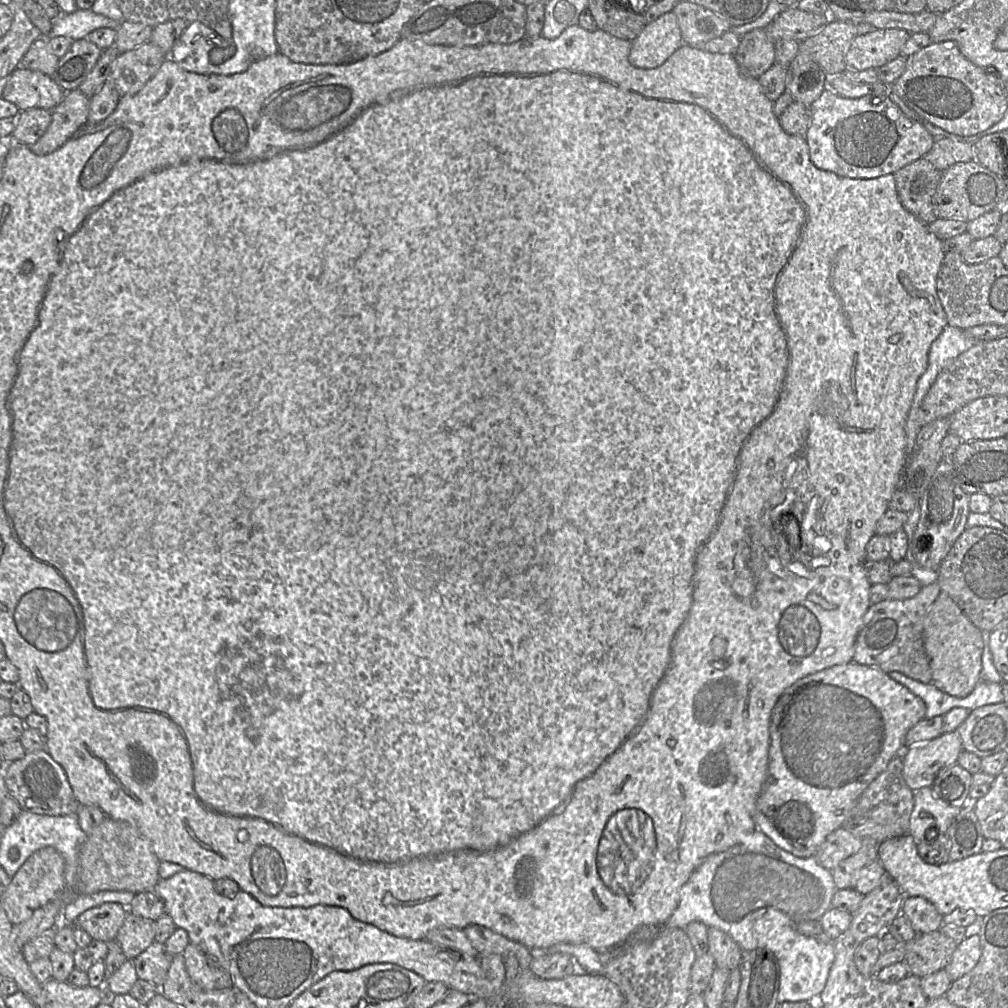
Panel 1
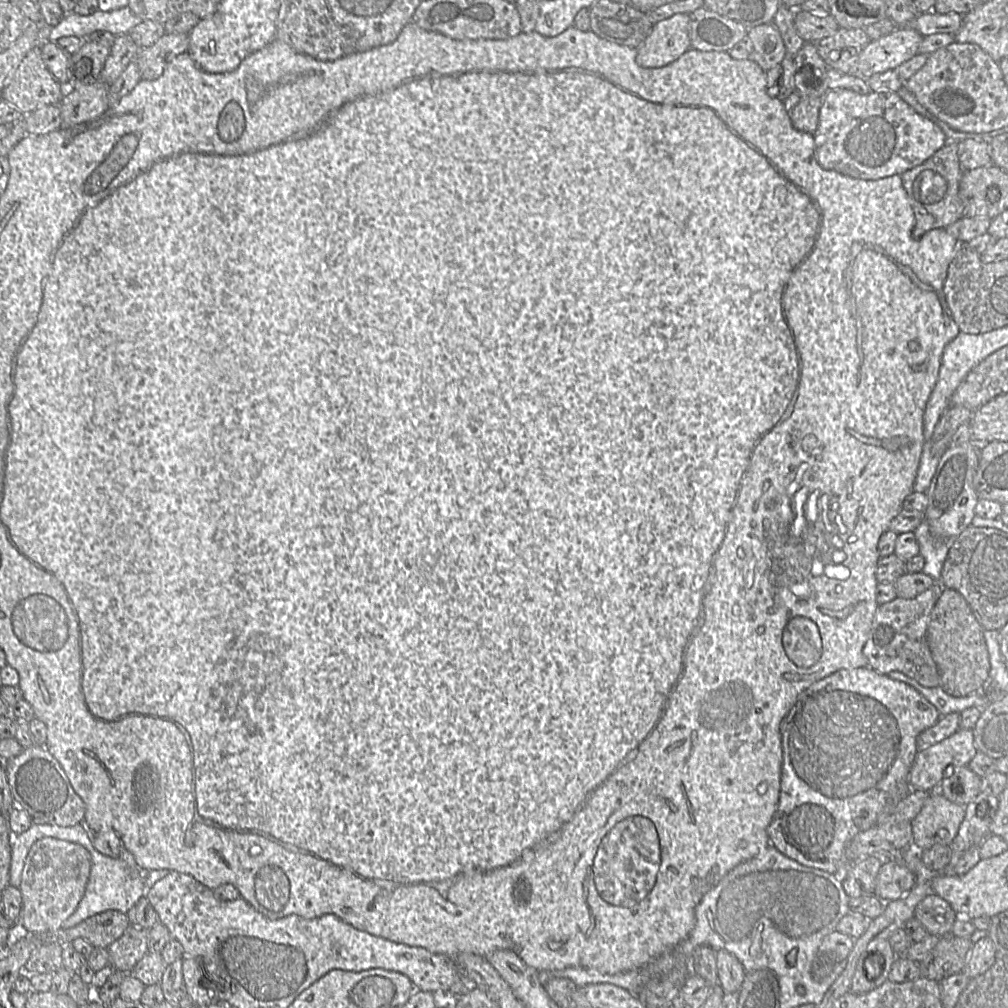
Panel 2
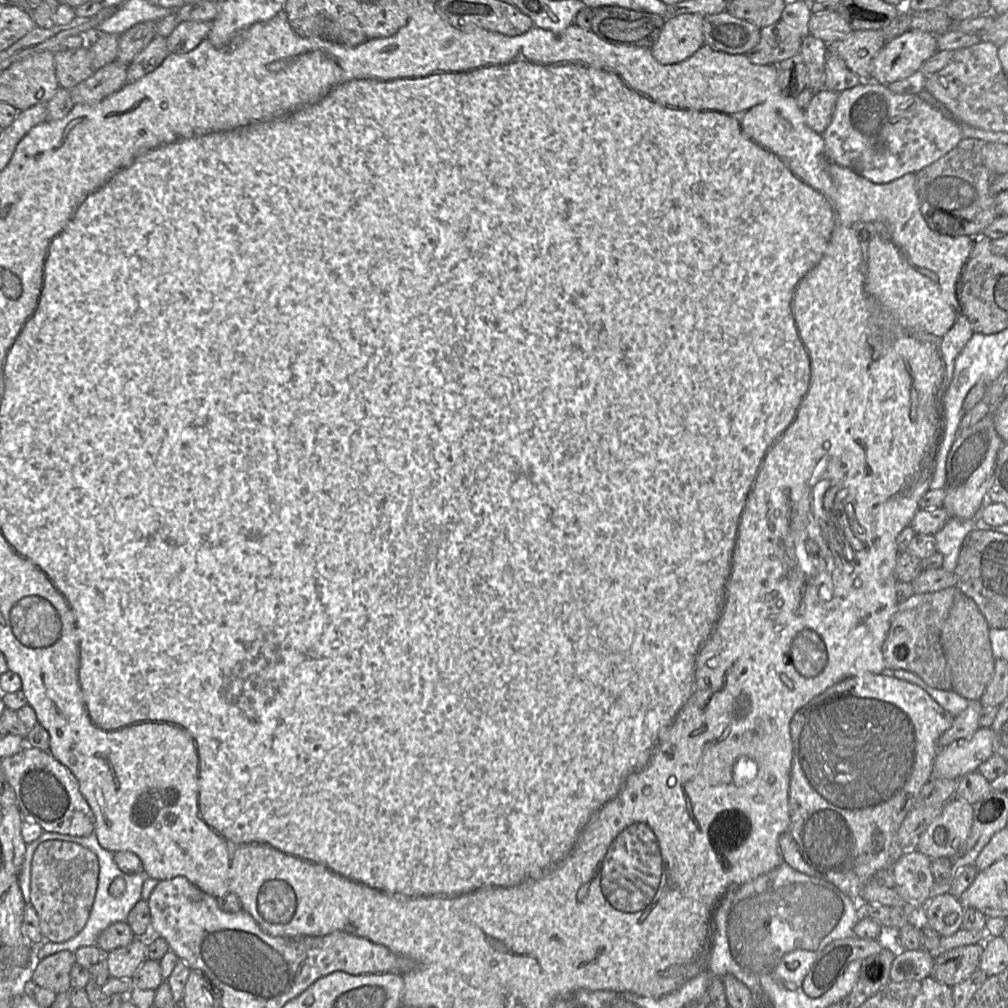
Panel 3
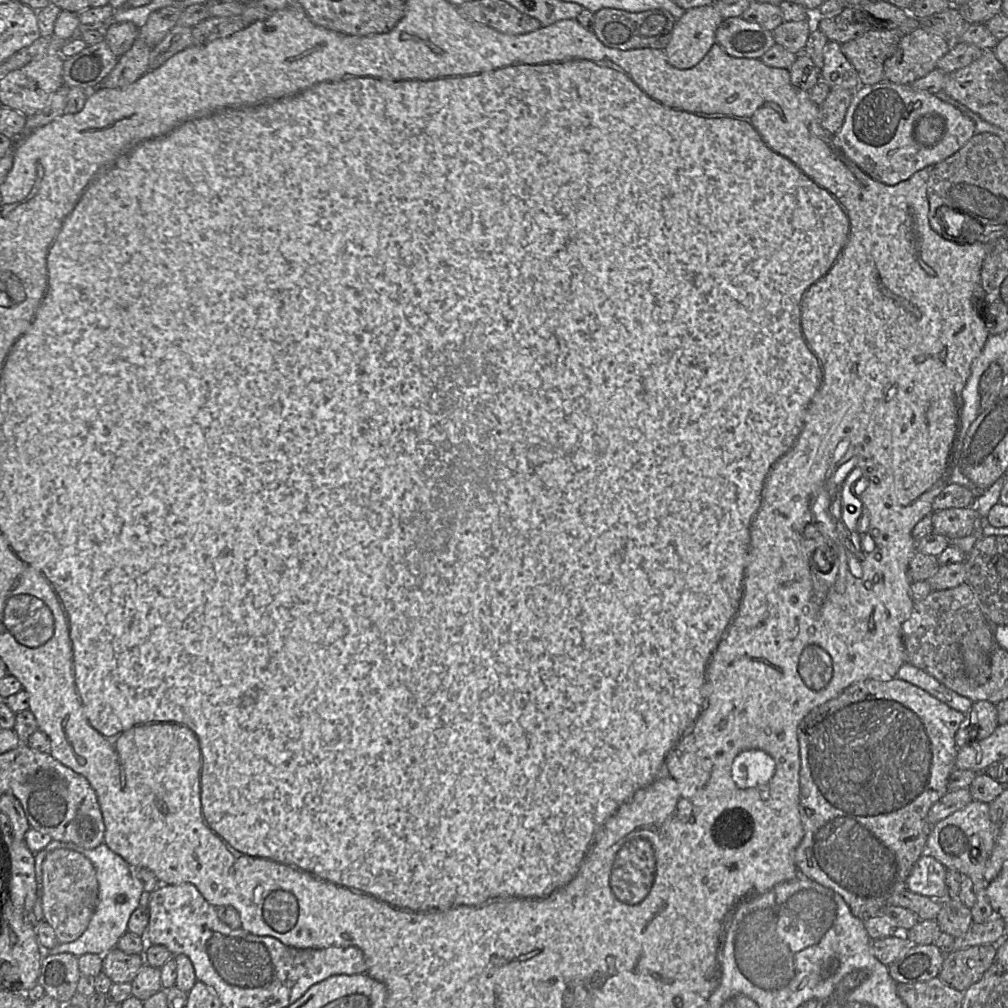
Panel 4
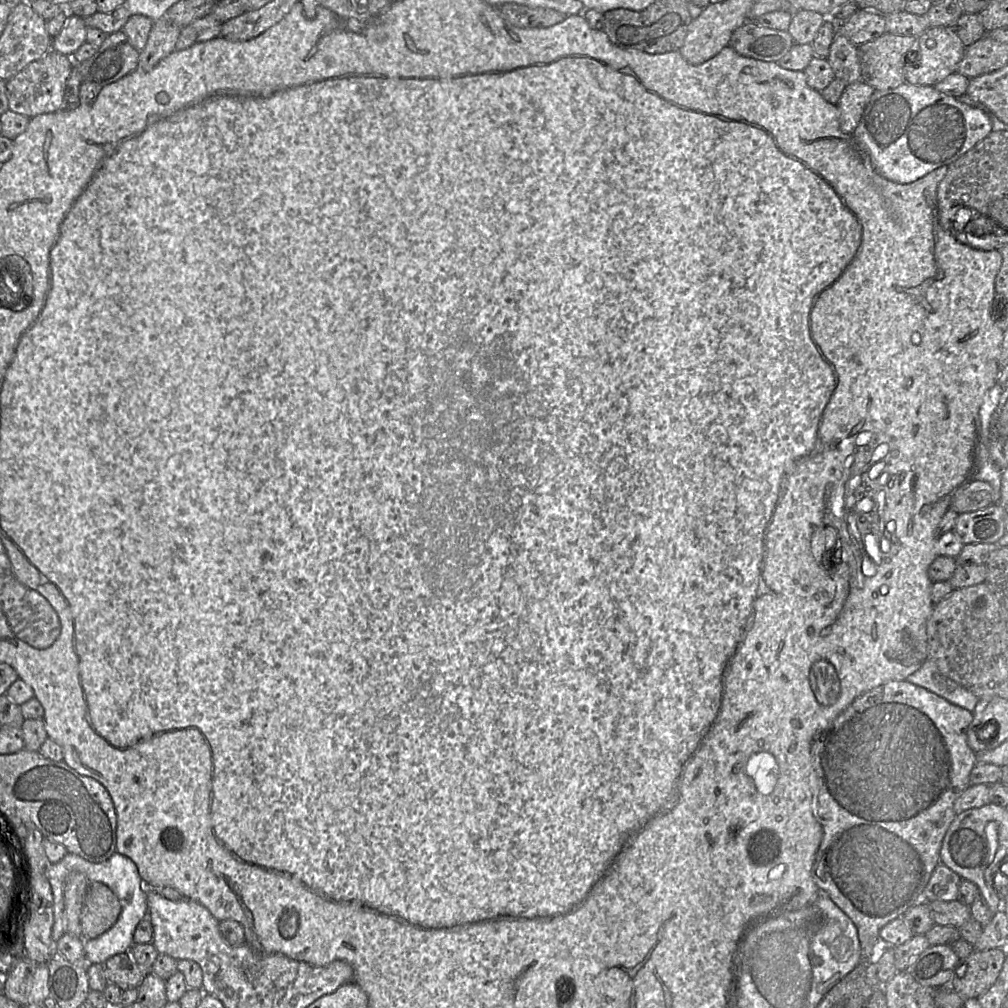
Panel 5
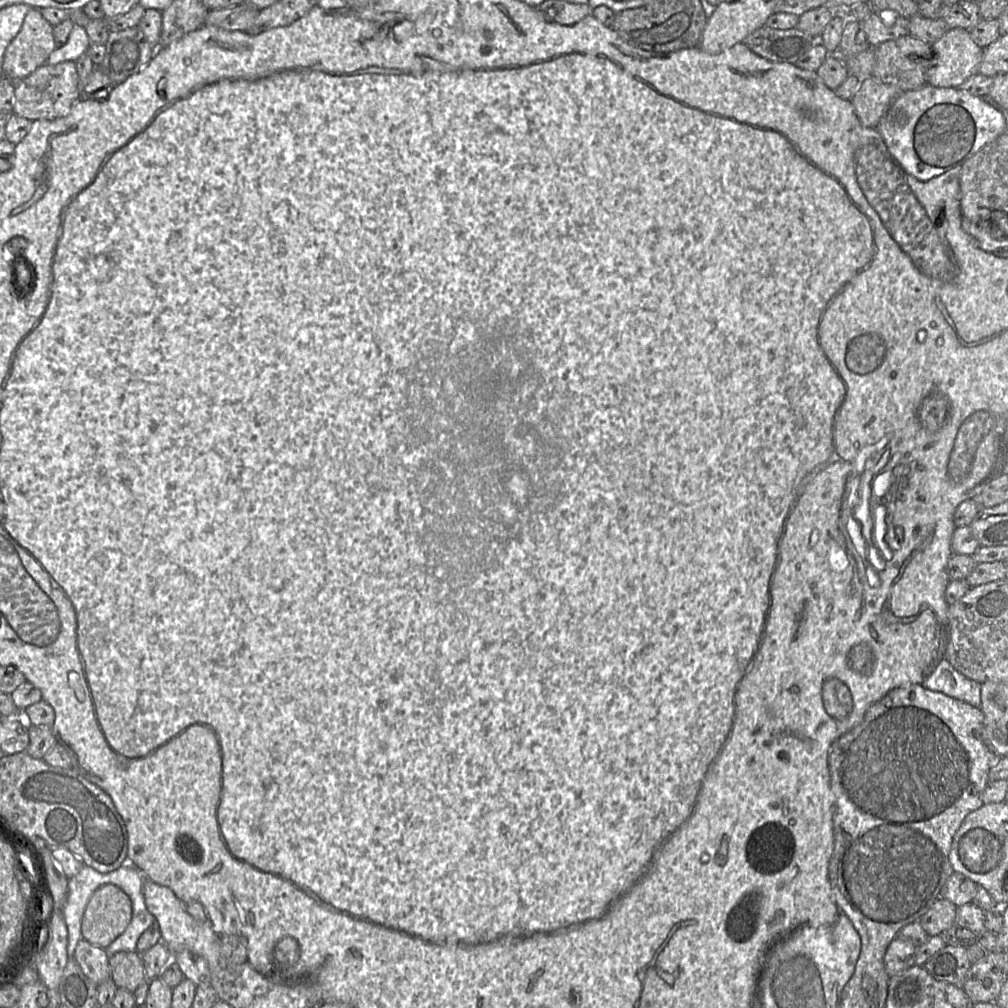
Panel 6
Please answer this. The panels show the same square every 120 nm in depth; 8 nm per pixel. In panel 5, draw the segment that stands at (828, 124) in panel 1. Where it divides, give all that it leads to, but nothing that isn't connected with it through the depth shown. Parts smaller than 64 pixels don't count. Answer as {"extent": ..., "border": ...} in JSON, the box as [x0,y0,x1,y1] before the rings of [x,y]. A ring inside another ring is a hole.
{"extent":[852,83,991,184],"border":[[[904,83],[891,89],[875,90],[852,135],[881,176],[908,184],[953,163],[991,131],[987,111],[962,103],[934,86]]]}

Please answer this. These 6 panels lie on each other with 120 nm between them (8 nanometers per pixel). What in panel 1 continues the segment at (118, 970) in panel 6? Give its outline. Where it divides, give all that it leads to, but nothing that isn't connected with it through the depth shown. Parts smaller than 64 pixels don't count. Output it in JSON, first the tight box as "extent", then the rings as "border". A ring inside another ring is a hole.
{"extent":[115,912,154,960],"border":[[[127,912],[115,938],[127,960],[133,960],[154,942],[154,923]]]}

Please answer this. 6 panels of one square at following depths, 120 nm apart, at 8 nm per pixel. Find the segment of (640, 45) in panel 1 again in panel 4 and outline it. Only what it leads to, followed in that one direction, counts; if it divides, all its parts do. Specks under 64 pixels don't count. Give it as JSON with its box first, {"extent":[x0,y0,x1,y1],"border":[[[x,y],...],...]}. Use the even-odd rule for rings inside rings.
{"extent":[664,5,723,69],"border":[[[705,5],[685,10],[676,20],[671,39],[664,49],[667,61],[678,69],[689,69],[697,65],[716,43],[716,31],[723,17],[715,5]]]}

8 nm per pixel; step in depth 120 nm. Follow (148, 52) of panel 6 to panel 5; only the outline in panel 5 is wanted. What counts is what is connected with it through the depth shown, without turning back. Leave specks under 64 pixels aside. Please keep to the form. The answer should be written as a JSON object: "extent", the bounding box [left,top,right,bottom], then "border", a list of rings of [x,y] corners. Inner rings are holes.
{"extent":[76,30,139,86],"border":[[[121,30],[108,34],[95,54],[76,66],[83,81],[106,86],[136,70],[139,54]]]}

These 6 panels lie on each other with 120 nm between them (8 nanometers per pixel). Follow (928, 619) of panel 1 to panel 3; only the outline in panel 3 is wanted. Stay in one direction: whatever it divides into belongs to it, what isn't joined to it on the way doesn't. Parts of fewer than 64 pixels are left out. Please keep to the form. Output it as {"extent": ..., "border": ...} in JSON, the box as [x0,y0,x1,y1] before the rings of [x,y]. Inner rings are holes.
{"extent":[940,593,994,701],"border":[[[963,593],[954,602],[942,628],[940,642],[950,672],[952,690],[960,696],[978,701],[994,673],[989,625],[976,603]]]}

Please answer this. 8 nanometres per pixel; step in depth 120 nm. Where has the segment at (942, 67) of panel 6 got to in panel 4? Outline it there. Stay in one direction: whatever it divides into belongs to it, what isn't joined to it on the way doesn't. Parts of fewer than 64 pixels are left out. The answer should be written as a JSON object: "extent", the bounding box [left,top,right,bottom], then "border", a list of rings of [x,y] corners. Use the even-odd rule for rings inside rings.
{"extent":[884,27,952,85],"border":[[[918,27],[901,38],[896,51],[884,62],[885,81],[910,85],[935,70],[938,60],[951,49],[952,45],[941,35]]]}

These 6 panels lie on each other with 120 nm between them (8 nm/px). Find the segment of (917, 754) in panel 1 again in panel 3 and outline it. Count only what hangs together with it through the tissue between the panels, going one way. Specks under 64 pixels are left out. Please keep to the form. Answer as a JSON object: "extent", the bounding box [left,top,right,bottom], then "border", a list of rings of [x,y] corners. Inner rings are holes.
{"extent":[931,727,994,779],"border":[[[980,727],[970,738],[939,748],[931,779],[958,779],[977,771],[983,762],[994,755],[992,741],[992,729]]]}

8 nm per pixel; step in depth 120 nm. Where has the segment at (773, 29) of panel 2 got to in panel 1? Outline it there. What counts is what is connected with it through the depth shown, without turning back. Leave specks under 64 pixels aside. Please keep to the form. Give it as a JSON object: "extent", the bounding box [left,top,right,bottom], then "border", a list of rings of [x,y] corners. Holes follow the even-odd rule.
{"extent":[734,28,775,79],"border":[[[757,28],[742,36],[734,57],[745,76],[758,79],[775,63],[775,49],[765,29]]]}

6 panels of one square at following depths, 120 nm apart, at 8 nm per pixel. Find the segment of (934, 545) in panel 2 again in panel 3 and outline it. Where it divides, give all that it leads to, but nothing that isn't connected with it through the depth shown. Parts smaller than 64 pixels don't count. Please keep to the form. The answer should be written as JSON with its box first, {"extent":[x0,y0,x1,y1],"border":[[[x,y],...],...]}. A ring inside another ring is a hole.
{"extent":[933,517,975,572],"border":[[[951,517],[943,528],[933,535],[936,540],[936,552],[943,555],[943,569],[949,572],[955,570],[963,540],[975,527],[974,518]]]}

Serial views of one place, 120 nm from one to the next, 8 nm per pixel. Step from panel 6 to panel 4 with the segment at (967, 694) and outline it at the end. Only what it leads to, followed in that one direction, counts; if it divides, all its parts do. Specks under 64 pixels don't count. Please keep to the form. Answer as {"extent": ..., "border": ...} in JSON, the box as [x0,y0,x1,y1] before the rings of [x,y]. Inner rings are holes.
{"extent":[896,663,973,714],"border":[[[904,663],[899,668],[896,677],[920,687],[949,707],[964,714],[973,704],[969,698],[950,690],[937,679],[910,663]]]}

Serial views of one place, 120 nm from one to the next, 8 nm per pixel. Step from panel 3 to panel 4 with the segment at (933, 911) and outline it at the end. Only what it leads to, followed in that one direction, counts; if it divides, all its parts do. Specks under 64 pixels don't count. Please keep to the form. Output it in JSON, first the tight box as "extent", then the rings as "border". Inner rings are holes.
{"extent":[936,897,973,937],"border":[[[946,897],[943,899],[936,922],[943,933],[960,937],[967,932],[973,924],[970,908],[965,906],[960,899]]]}

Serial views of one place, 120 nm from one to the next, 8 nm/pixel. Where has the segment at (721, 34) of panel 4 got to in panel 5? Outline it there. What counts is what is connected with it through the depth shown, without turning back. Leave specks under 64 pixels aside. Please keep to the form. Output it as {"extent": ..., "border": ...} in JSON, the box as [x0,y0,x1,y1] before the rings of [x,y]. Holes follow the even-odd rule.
{"extent":[728,20,794,62],"border":[[[748,20],[733,32],[728,46],[746,57],[778,62],[794,44],[787,30],[763,27]]]}

